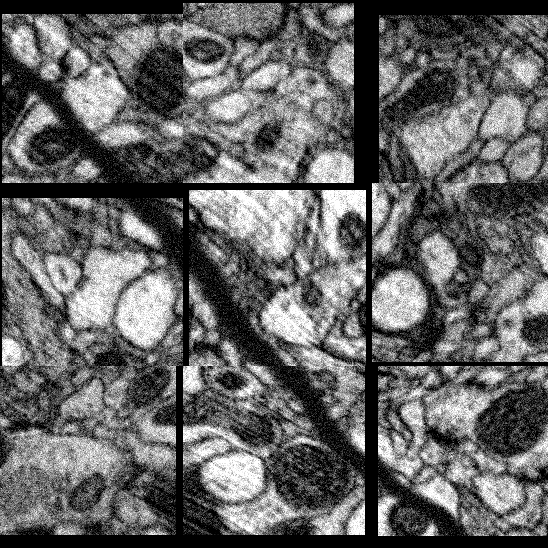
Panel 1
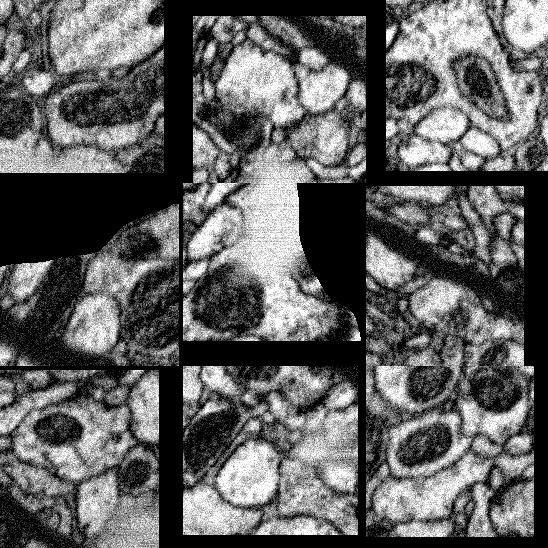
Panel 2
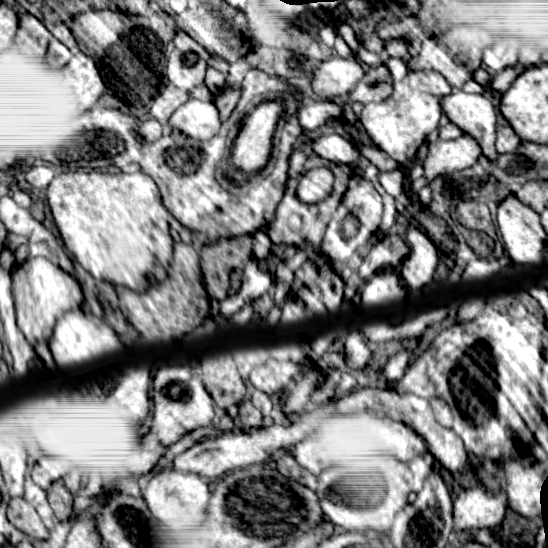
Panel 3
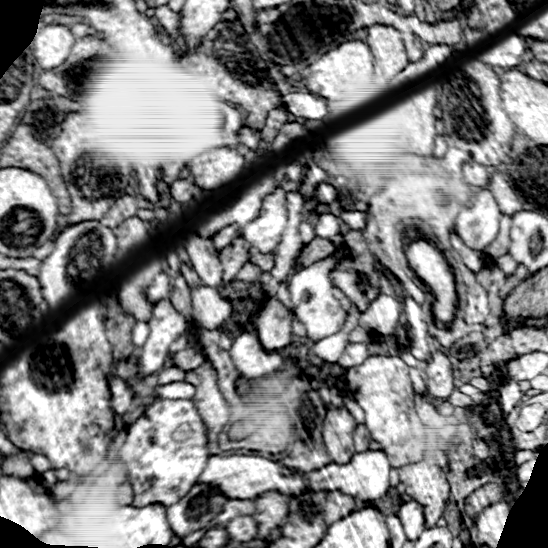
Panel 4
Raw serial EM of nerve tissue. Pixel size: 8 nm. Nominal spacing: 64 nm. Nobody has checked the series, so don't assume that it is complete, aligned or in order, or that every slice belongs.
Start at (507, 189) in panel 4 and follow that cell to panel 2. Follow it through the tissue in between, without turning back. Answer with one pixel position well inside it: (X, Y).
(416, 152)

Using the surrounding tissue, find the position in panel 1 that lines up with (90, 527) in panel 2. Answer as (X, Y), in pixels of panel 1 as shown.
(535, 233)

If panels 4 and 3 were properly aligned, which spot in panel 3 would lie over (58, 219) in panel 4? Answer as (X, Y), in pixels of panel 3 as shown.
(335, 533)

